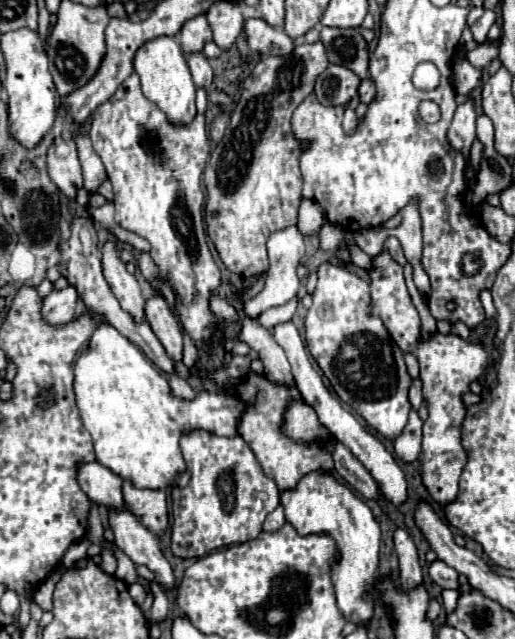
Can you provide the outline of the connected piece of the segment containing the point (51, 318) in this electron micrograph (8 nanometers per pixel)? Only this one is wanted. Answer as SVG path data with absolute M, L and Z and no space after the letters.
M68 286L60 292L50 292L42 302L42 318L50 326L64 326L64 324L72 322L76 302L78 302L78 296L72 286Z

